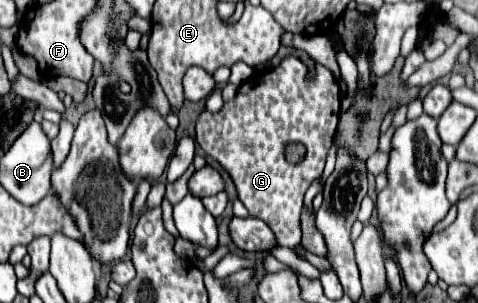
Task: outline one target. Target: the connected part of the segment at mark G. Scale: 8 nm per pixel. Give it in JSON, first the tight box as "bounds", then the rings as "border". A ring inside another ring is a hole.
{"bounds":[197,57,341,249],"border":[[[285,57],[275,69],[259,71],[249,77],[239,89],[237,95],[227,101],[221,111],[211,113],[203,111],[197,121],[197,143],[201,149],[211,155],[225,171],[231,175],[239,201],[247,207],[251,217],[263,219],[269,229],[275,233],[277,247],[293,249],[301,241],[301,227],[299,227],[299,213],[303,207],[303,195],[307,187],[323,173],[327,149],[335,137],[337,121],[339,121],[339,103],[341,103],[341,89],[337,79],[329,69],[321,63],[315,65],[315,73],[309,75],[309,69],[297,57]],[[289,143],[303,143],[307,147],[307,155],[303,163],[291,165],[285,161],[285,147]]]}

